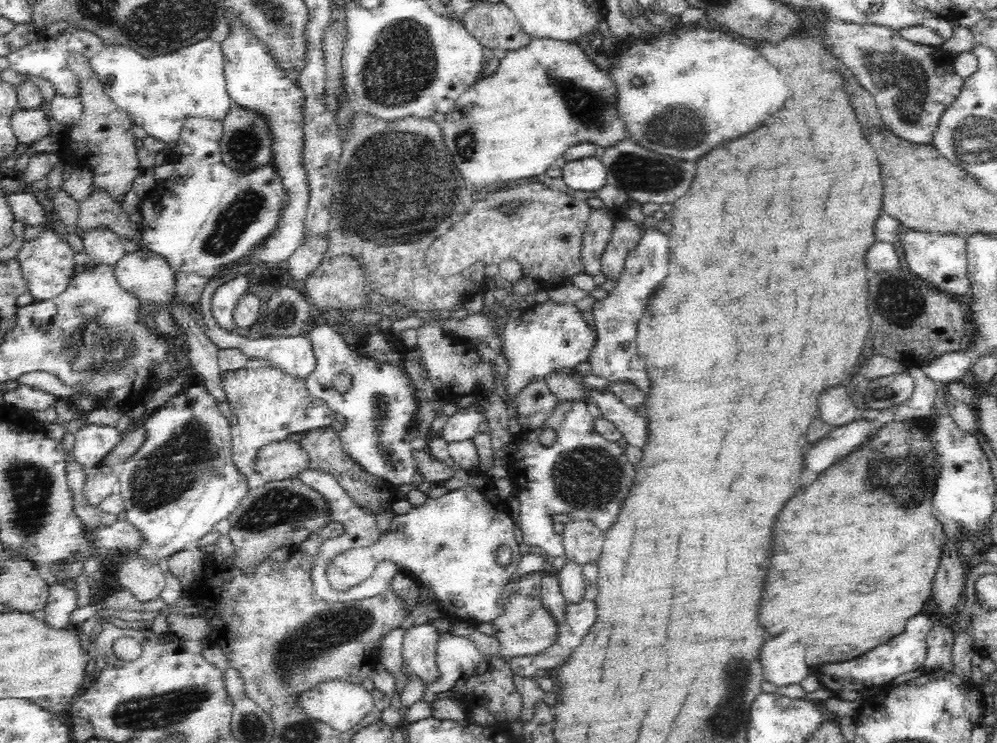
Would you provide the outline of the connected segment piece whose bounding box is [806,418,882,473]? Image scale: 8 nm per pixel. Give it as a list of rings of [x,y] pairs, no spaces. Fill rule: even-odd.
[[[858,418],[841,427],[832,429],[832,432],[814,444],[806,454],[806,464],[821,473],[835,462],[842,460],[848,454],[867,444],[878,434],[880,422]]]

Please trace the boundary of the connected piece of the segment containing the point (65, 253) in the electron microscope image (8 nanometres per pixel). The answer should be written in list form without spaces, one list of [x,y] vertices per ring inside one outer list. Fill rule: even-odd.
[[[46,210],[44,224],[40,226],[40,234],[32,240],[24,240],[24,244],[18,250],[17,259],[19,260],[22,274],[27,280],[28,292],[36,301],[48,300],[55,296],[62,295],[67,290],[68,283],[74,276],[74,250],[68,241],[58,234],[54,226],[54,218],[50,210]]]

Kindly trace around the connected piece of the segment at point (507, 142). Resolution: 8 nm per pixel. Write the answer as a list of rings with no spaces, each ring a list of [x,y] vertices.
[[[533,38],[528,46],[519,50],[506,51],[499,60],[498,68],[494,74],[482,77],[476,84],[470,86],[463,94],[458,96],[455,106],[446,113],[446,121],[440,125],[444,144],[448,152],[452,154],[458,170],[462,172],[464,180],[476,186],[476,190],[484,190],[488,186],[494,186],[498,182],[510,182],[510,180],[520,180],[520,178],[539,178],[544,177],[545,172],[552,166],[552,163],[568,151],[569,147],[582,144],[582,142],[594,142],[603,148],[612,147],[612,144],[618,144],[626,140],[629,136],[625,135],[624,125],[616,115],[616,87],[610,82],[610,76],[607,72],[599,69],[590,59],[584,50],[578,44],[572,41],[552,40],[549,38]]]

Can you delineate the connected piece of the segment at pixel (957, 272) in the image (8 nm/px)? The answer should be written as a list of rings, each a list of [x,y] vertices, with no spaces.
[[[902,222],[896,233],[898,244],[904,250],[904,260],[909,270],[924,279],[934,289],[951,294],[970,294],[971,280],[968,278],[967,237],[960,233],[941,233],[907,228]]]

